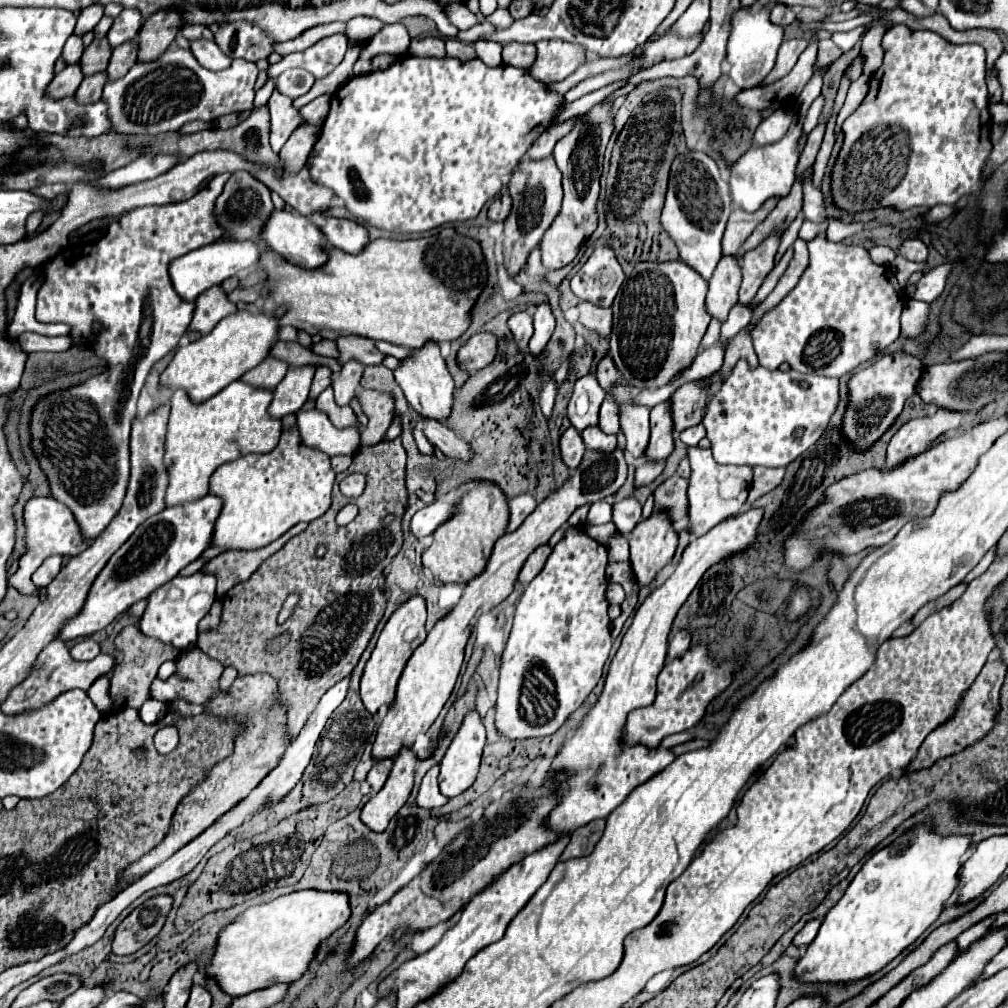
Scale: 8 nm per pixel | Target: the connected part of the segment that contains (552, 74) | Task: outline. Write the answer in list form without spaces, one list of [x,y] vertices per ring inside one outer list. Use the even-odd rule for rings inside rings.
[[[541,40],[535,44],[537,58],[533,62],[533,78],[549,84],[567,78],[585,62],[585,48],[565,44],[563,40]]]

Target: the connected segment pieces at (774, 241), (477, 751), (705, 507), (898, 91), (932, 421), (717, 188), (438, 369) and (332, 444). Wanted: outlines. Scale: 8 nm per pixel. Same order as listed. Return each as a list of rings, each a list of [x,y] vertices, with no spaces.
[[[773,234],[757,250],[747,252],[747,256],[743,258],[743,264],[741,264],[743,282],[741,282],[741,290],[739,290],[741,304],[747,304],[749,300],[753,300],[753,296],[755,296],[757,288],[763,284],[765,276],[773,270],[779,242],[781,242],[781,236]]]
[[[473,710],[465,716],[461,730],[453,738],[445,758],[441,760],[439,790],[443,796],[455,798],[475,782],[483,746],[485,728],[477,710]]]
[[[689,448],[687,452],[693,468],[693,476],[689,478],[689,488],[687,488],[687,498],[689,498],[689,532],[691,536],[703,536],[709,532],[713,526],[721,524],[723,520],[739,514],[741,506],[747,500],[747,492],[751,486],[751,476],[753,468],[751,466],[721,466],[713,460],[709,450],[701,448]]]
[[[903,24],[891,26],[889,32],[883,36],[883,50],[885,60],[883,66],[873,74],[871,88],[861,106],[841,124],[843,130],[843,146],[839,150],[839,156],[831,168],[831,198],[833,204],[839,210],[845,210],[849,214],[865,212],[865,210],[877,210],[877,208],[895,208],[899,212],[915,208],[915,206],[937,206],[937,204],[955,204],[965,194],[979,194],[985,182],[981,182],[981,170],[985,166],[985,160],[991,152],[991,116],[989,116],[989,98],[987,98],[987,86],[985,86],[985,60],[983,60],[983,48],[979,44],[963,44],[955,46],[941,38],[939,34],[931,30],[911,30]]]
[[[941,410],[927,418],[909,420],[897,430],[897,434],[889,442],[887,468],[895,468],[897,464],[903,464],[905,460],[925,452],[941,434],[959,428],[961,420],[963,420],[961,412],[941,412]]]
[[[687,152],[683,156],[677,156],[677,160],[671,166],[669,190],[661,214],[661,224],[675,240],[681,260],[689,264],[705,280],[711,278],[717,262],[721,260],[721,238],[729,214],[729,184],[723,180],[717,162],[705,152]]]
[[[425,344],[425,348],[413,350],[413,354],[401,362],[401,366],[395,370],[395,380],[403,388],[405,398],[413,412],[417,412],[421,418],[431,418],[437,422],[445,422],[453,408],[453,378],[445,366],[445,360],[439,354],[437,344]]]
[[[311,408],[311,410],[299,410],[297,412],[297,426],[301,432],[301,438],[305,440],[305,444],[313,446],[313,448],[321,448],[327,456],[337,456],[337,454],[353,454],[359,448],[359,428],[357,426],[347,426],[343,430],[335,428],[331,424],[331,420],[327,418],[325,412]]]

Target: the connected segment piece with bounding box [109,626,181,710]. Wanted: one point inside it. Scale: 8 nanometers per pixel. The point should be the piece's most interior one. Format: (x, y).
(140, 657)

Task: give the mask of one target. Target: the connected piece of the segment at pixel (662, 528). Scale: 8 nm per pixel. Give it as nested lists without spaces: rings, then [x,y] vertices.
[[[661,512],[637,524],[629,536],[631,568],[639,588],[649,586],[655,574],[671,562],[677,548],[677,534],[667,516]]]

